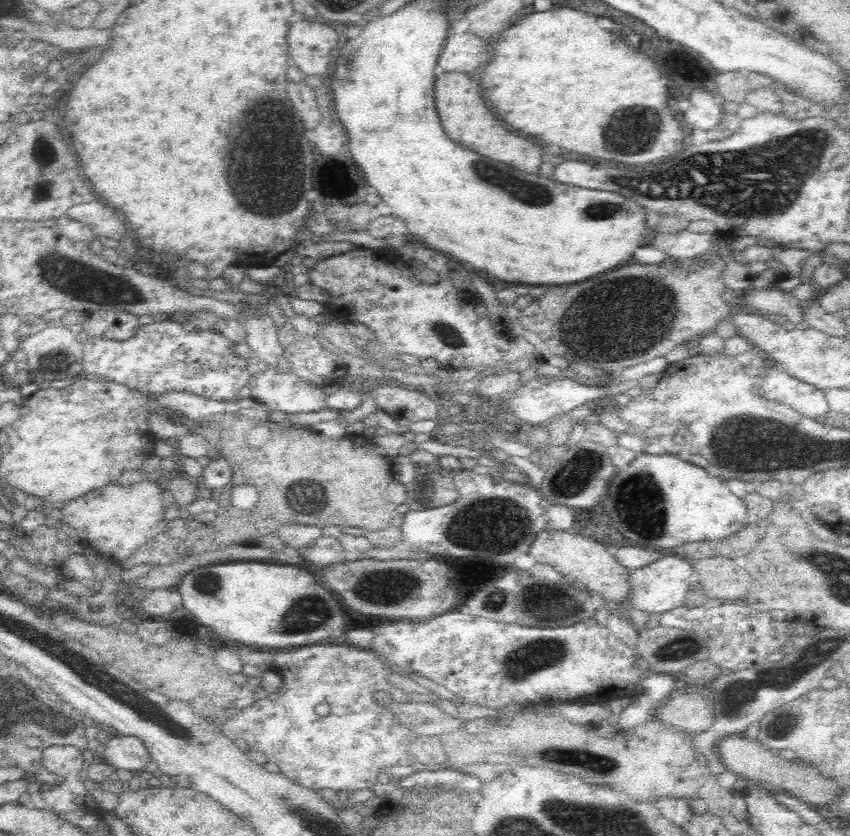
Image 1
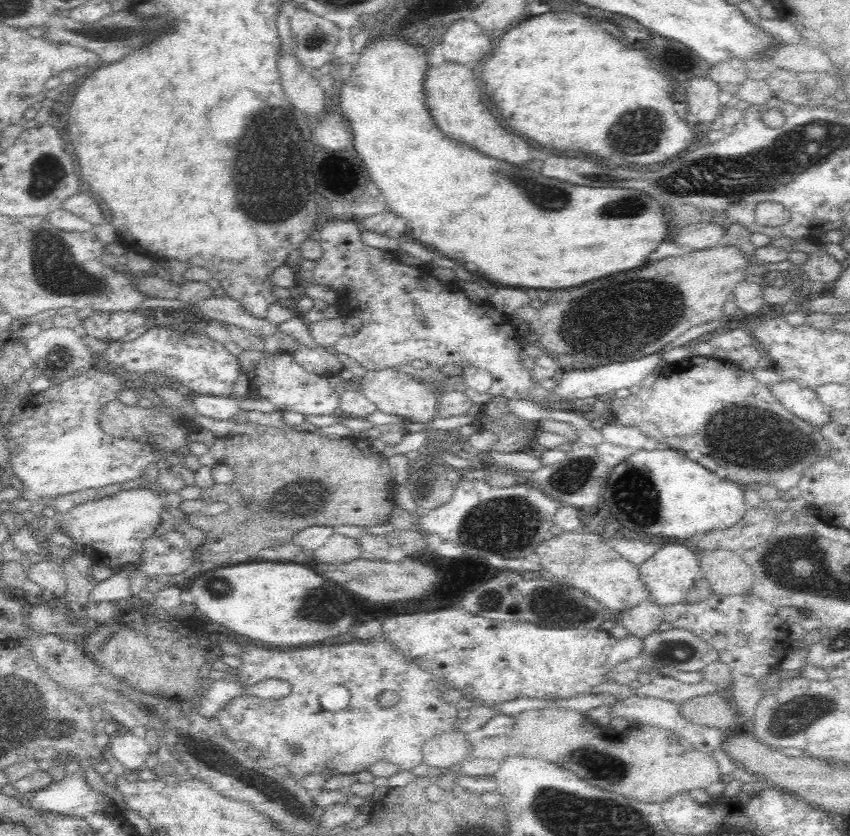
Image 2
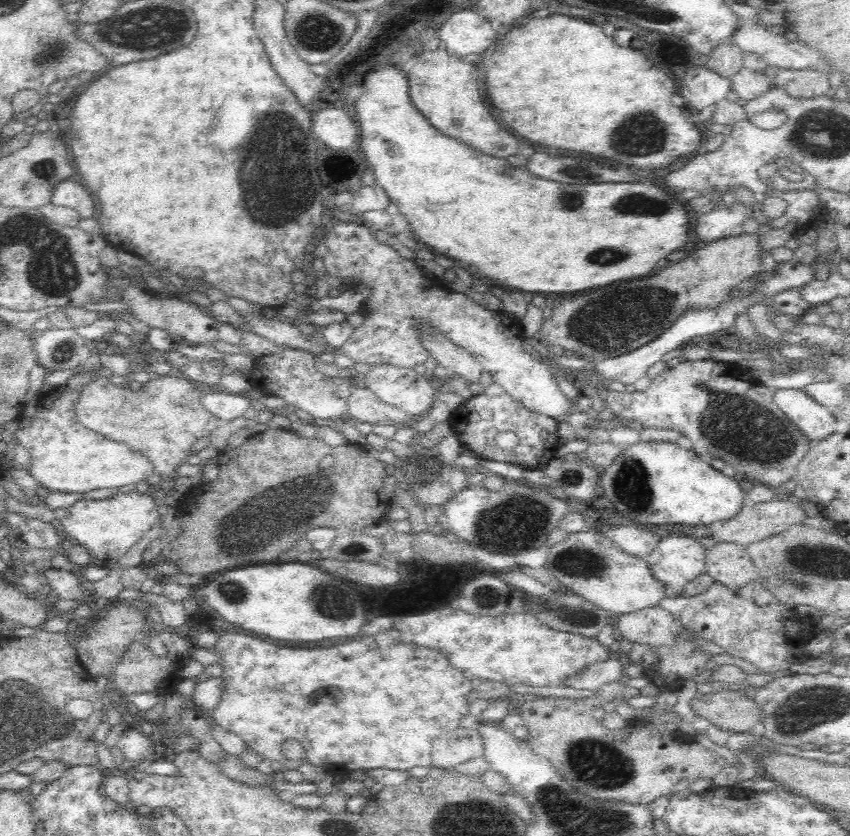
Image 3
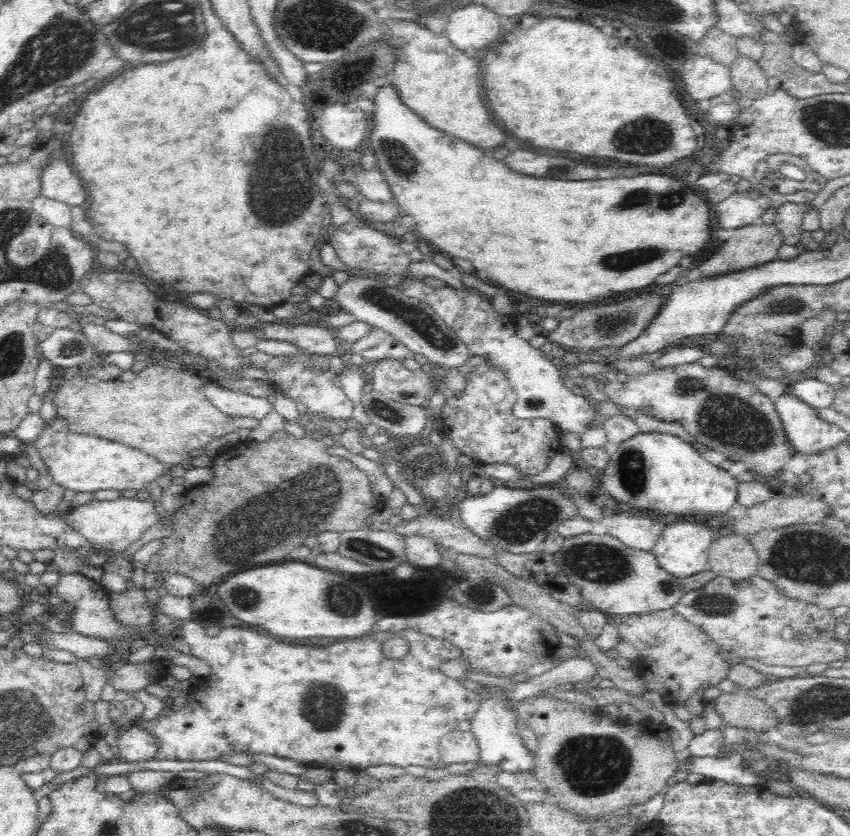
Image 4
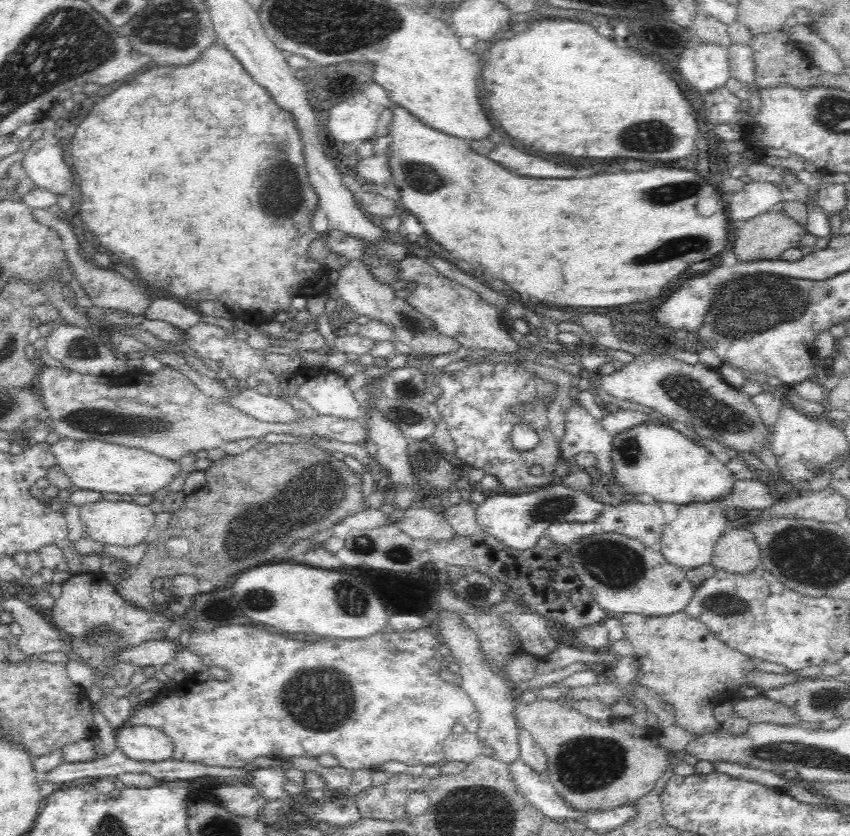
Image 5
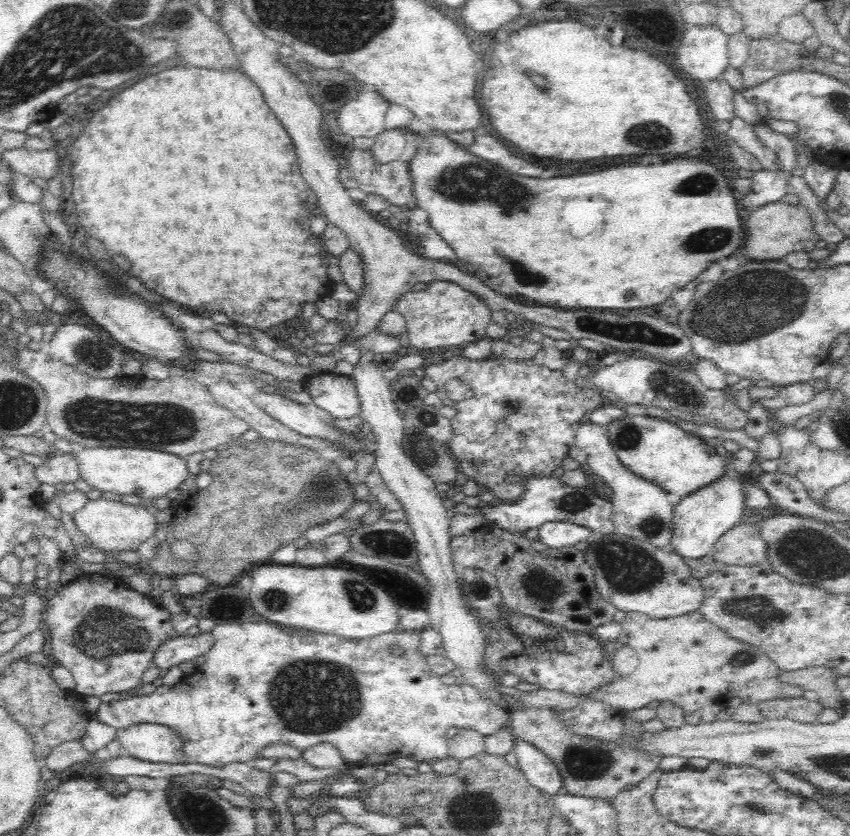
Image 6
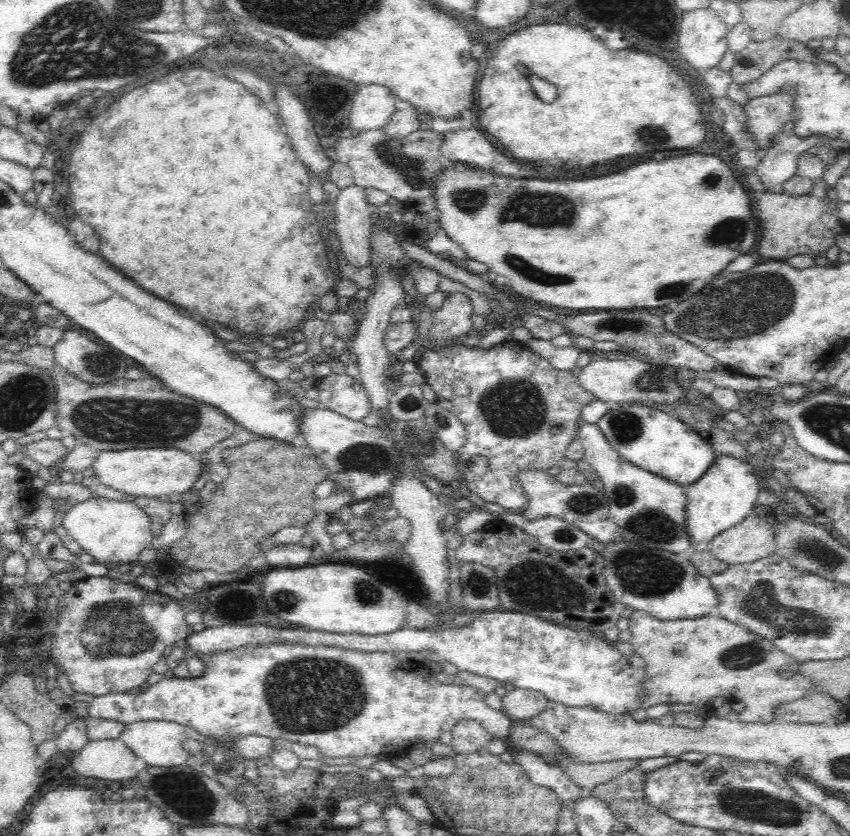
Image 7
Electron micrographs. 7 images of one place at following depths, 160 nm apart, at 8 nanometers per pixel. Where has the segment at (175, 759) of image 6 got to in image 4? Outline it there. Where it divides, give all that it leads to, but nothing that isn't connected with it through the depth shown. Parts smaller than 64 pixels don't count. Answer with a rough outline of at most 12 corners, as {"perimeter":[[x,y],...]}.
{"perimeter":[[133,723],[118,737],[119,760],[144,762],[158,739]]}

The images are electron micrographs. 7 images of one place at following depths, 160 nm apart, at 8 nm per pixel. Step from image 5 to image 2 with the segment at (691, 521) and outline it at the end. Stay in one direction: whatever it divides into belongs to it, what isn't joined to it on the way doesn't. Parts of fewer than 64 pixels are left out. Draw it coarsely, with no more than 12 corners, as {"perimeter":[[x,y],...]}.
{"perimeter":[[668,544],[638,567],[648,599],[682,603],[702,578],[697,553]]}

